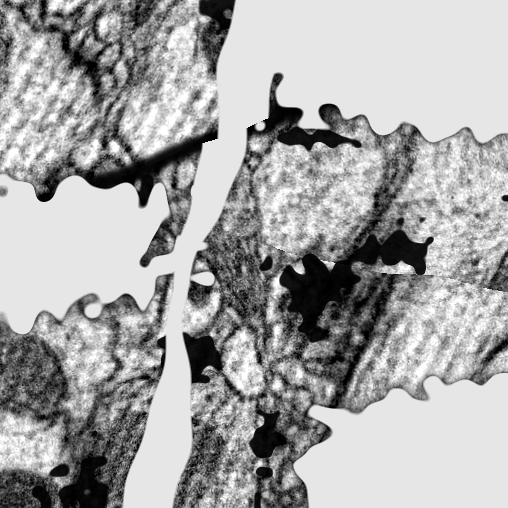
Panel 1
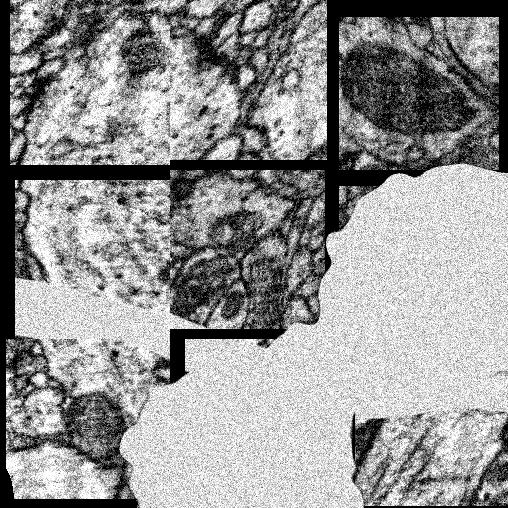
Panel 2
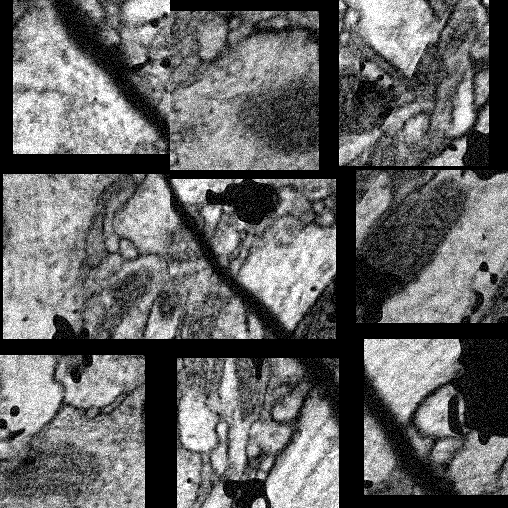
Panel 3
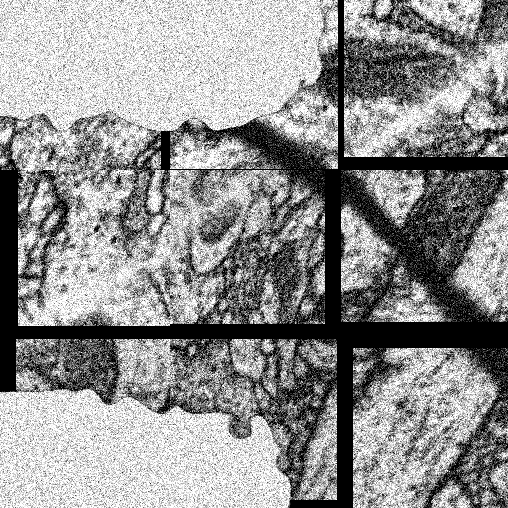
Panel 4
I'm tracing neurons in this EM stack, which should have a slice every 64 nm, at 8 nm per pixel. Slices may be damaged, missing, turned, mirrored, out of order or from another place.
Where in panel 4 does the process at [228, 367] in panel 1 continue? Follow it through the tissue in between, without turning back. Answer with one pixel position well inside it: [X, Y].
[246, 357]

